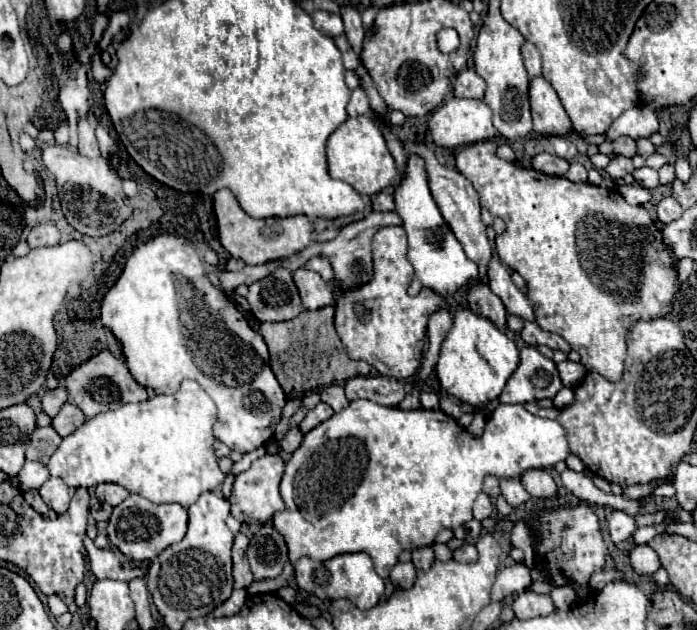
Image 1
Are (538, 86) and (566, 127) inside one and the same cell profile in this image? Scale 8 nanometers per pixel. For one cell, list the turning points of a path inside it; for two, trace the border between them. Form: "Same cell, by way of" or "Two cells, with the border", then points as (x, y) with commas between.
Same cell, by way of (549, 91)

